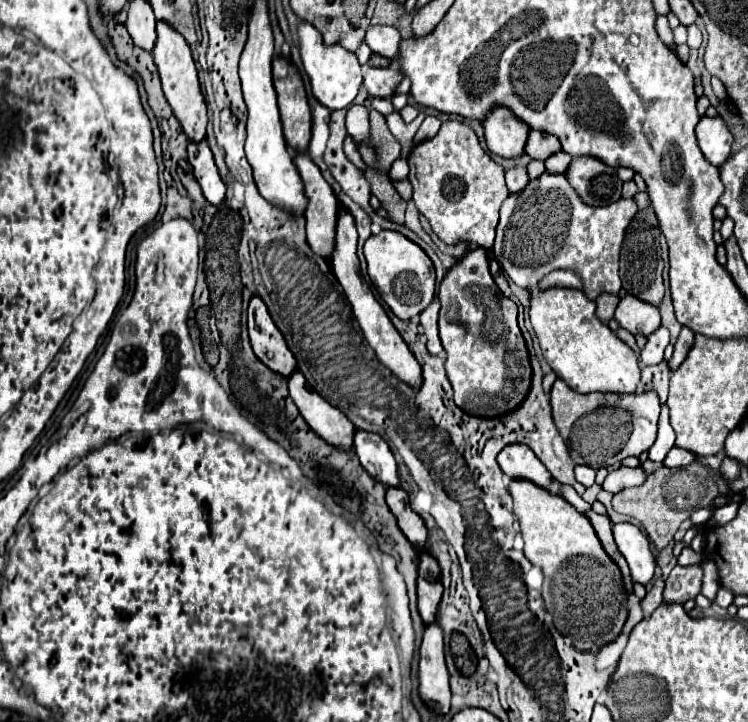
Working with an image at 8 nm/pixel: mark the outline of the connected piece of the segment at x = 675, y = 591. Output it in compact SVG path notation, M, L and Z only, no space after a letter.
M674 566L666 580L664 602L684 604L688 598L694 600L702 588L702 568L700 566Z

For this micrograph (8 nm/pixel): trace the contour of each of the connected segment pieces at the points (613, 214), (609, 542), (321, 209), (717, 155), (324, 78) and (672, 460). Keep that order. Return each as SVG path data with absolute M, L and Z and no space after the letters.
M544 172L540 178L530 180L528 186L518 192L510 194L502 208L500 208L500 222L496 228L496 242L494 242L494 256L504 268L504 274L518 286L532 290L538 282L552 270L568 268L574 270L584 282L584 294L590 300L596 300L602 292L618 294L620 290L620 276L618 276L618 258L620 248L624 242L626 228L630 226L632 218L636 216L638 206L634 200L620 198L608 206L588 206L570 186L566 174L548 174Z
M588 510L586 516L588 516L588 520L592 522L592 526L594 526L598 538L600 538L604 550L606 550L606 554L618 564L618 568L620 568L620 572L622 572L622 576L624 576L626 588L632 590L632 578L630 578L630 572L628 572L628 564L626 564L624 556L618 552L618 548L616 548L616 544L614 544L614 540L612 540L612 522L610 522L610 518L608 518L606 514L596 514L594 510Z
M298 152L294 154L294 166L304 182L304 194L308 198L308 206L306 206L306 234L308 234L308 244L312 248L314 254L322 256L322 258L330 258L330 252L334 250L334 228L336 228L336 218L338 218L338 200L330 188L330 184L324 180L320 168L310 160L310 156L306 152Z
M704 116L696 126L696 138L698 138L698 146L702 154L706 156L710 164L720 166L722 162L728 160L730 146L732 146L732 134L720 116L716 118Z
M304 22L300 24L300 56L304 70L310 78L314 98L332 112L340 108L348 108L362 84L362 68L358 64L356 54L344 52L342 46L326 46L322 42L322 36L314 30L314 26Z
M672 448L668 454L666 454L666 458L664 458L664 466L670 466L670 468L674 468L674 466L686 466L688 462L694 462L694 454L690 454L690 452L686 452L686 450L680 450L680 448Z

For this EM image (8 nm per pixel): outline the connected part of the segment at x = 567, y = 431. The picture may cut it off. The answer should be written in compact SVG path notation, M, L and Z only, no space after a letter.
M556 380L550 390L552 402L552 418L558 426L560 436L570 448L570 456L576 464L586 464L594 470L612 466L622 462L628 456L640 456L646 452L656 440L656 422L660 416L660 400L654 390L650 392L634 392L634 394L618 394L616 406L606 400L606 396L616 394L578 394L564 380Z

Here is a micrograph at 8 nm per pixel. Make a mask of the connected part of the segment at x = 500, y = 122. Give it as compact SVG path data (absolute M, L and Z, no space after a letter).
M494 106L492 112L482 120L486 146L492 154L502 158L518 158L524 154L524 144L530 128L514 116L506 106Z

